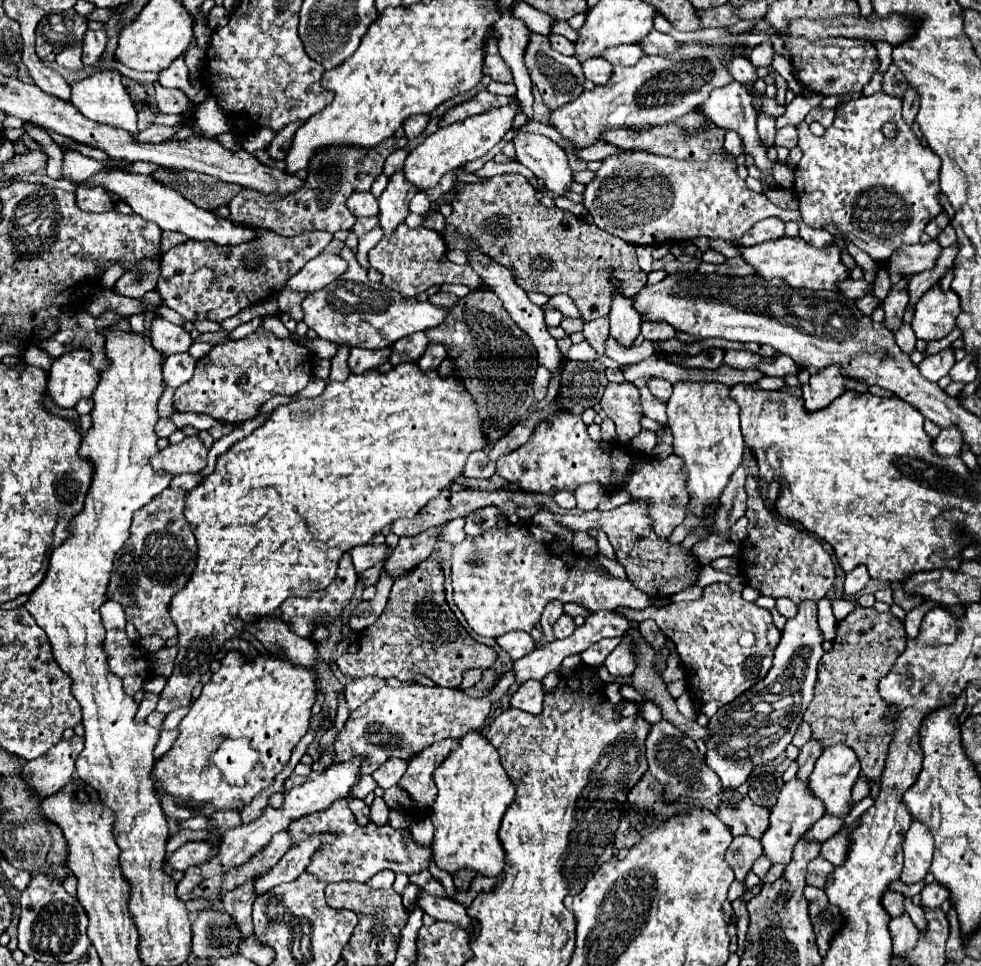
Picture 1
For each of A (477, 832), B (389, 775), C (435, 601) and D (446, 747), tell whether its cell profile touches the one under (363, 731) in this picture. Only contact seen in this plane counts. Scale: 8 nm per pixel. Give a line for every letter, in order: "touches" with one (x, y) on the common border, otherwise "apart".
A: touches (468, 732)
B: touches (390, 759)
C: touches (446, 687)
D: touches (433, 744)

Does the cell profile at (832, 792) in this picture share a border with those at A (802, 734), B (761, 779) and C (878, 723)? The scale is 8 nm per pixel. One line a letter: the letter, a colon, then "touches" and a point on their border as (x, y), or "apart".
A: apart
B: apart
C: touches (850, 748)

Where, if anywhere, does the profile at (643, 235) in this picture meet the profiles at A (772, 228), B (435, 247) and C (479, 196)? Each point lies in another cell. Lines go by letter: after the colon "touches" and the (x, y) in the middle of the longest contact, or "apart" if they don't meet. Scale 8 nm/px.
A: touches (755, 224)
B: apart
C: touches (613, 235)

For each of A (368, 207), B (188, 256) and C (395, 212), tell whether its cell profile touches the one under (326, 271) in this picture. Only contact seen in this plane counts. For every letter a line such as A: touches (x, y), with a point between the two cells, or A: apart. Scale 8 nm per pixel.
A: apart
B: touches (303, 266)
C: apart

